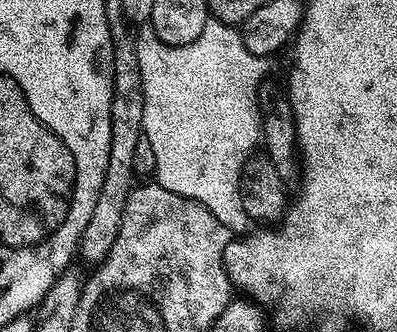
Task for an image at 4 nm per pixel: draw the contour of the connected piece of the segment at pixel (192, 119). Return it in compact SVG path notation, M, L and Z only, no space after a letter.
M214 17L208 18L195 41L180 47L163 43L150 25L138 28L135 43L144 91L142 136L149 139L156 158L154 182L169 189L169 193L177 193L205 205L205 209L209 209L209 213L213 213L213 217L217 217L217 221L232 233L246 232L249 220L241 201L239 181L243 178L243 167L256 154L263 137L259 87L265 82L266 75L263 74L267 71L268 60L245 49L238 26L222 23Z

